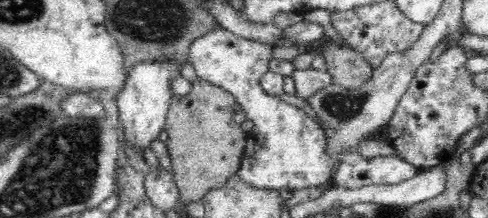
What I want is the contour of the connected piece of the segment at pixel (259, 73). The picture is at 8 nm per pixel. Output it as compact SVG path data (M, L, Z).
M221 27L217 31L209 31L201 35L189 51L187 63L193 65L198 78L205 79L213 85L221 86L234 95L235 101L241 105L246 119L253 121L253 129L247 133L248 141L242 151L240 166L236 174L242 183L255 190L281 191L281 189L300 190L306 187L326 187L332 184L332 173L329 158L326 156L323 130L316 120L305 114L291 103L285 103L278 95L269 95L261 86L261 78L270 71L273 59L272 45L254 39L245 39Z

